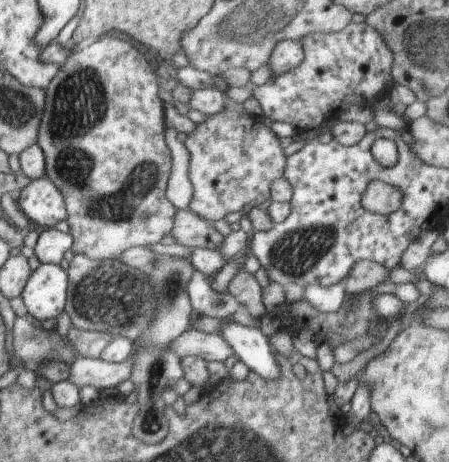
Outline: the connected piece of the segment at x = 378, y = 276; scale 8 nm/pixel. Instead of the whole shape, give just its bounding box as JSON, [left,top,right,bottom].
[344,260,389,294]

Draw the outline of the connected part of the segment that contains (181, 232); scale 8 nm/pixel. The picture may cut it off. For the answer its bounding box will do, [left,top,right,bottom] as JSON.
[170,209,224,249]

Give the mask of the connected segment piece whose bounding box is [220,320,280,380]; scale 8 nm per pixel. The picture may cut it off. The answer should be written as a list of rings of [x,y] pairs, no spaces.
[[[228,320],[221,326],[220,335],[230,344],[240,361],[248,366],[249,371],[267,380],[280,378],[275,351],[257,325],[242,326]]]

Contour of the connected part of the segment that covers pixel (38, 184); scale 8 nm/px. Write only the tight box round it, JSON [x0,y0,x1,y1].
[18,177,68,229]

